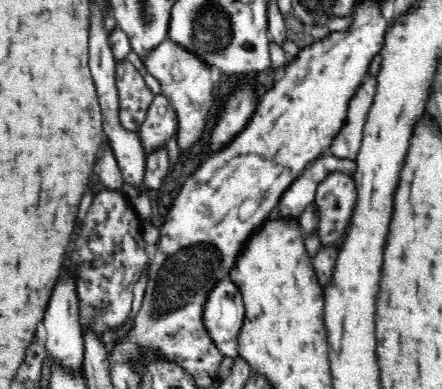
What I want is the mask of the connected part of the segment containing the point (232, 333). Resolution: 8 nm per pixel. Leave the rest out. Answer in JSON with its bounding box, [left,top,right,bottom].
[203,278,245,356]

